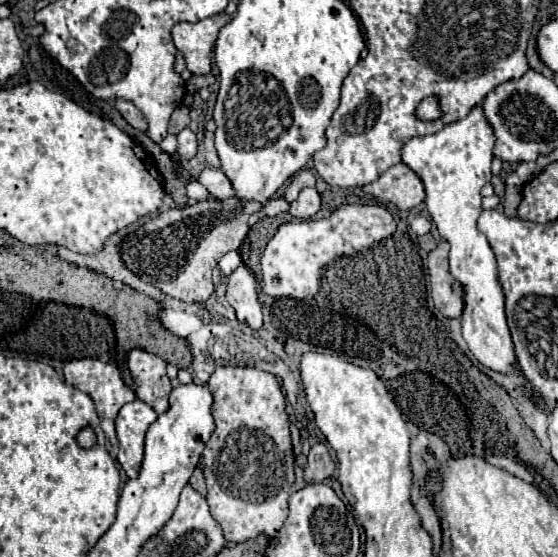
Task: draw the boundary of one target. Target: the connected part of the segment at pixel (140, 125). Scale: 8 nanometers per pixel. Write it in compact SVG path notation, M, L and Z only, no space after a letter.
M115 99L113 103L115 103L115 109L123 115L123 119L125 119L131 127L135 127L135 129L139 129L139 131L145 131L145 129L147 129L147 121L145 121L143 113L141 113L131 101Z

